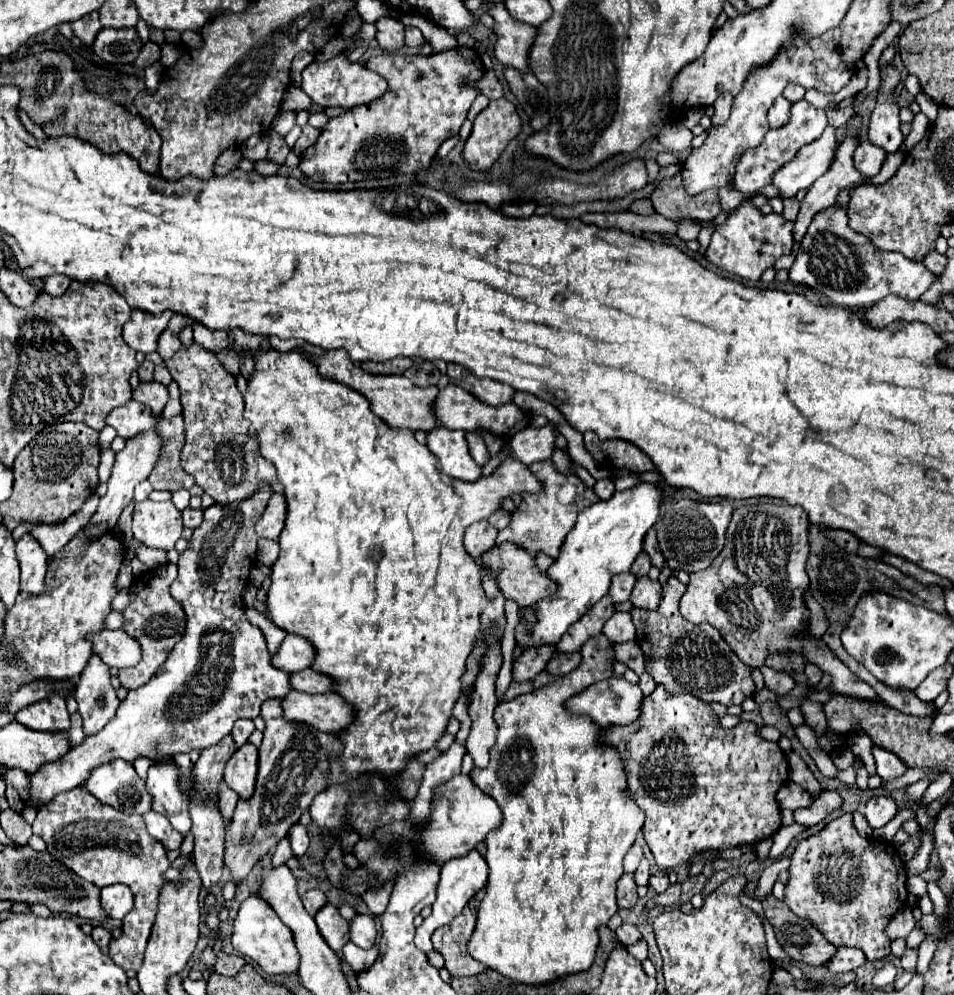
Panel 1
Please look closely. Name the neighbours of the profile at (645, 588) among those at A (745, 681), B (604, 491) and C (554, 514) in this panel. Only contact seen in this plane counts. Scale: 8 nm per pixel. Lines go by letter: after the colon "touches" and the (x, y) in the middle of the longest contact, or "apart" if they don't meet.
A: touches (657, 605)
B: apart
C: apart

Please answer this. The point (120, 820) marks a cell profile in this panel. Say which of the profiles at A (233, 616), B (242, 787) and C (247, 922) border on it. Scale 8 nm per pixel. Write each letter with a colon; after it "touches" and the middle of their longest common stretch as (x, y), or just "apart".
A: touches (58, 794)
B: apart
C: apart

